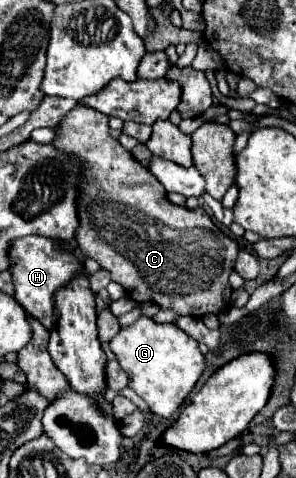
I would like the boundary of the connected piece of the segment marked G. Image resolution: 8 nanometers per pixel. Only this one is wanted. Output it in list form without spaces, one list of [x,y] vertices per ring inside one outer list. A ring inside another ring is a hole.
[[[140,318],[132,326],[122,328],[112,338],[110,348],[128,374],[128,386],[162,418],[172,418],[178,412],[206,368],[206,360],[192,336],[176,324],[156,324],[152,318]]]

